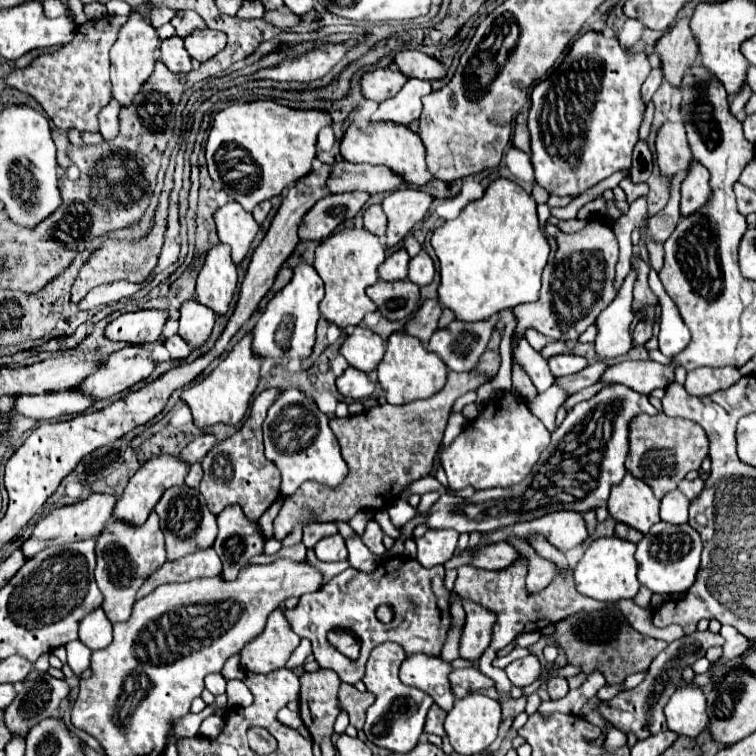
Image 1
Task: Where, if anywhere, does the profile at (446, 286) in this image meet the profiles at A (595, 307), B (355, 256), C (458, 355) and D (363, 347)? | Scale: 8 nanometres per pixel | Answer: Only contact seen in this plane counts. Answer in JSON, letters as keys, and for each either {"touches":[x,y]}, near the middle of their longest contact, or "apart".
{"A":{"touches":[539,290]},"B":"apart","C":{"touches":[470,322]},"D":"apart"}

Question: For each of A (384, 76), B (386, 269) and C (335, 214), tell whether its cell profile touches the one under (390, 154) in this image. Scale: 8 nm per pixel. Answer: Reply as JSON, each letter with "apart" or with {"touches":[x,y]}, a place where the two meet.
{"A":"apart","B":"apart","C":"apart"}

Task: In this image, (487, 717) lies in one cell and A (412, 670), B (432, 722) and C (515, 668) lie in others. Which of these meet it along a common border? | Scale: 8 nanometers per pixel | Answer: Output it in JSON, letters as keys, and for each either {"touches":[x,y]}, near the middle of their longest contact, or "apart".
{"A":{"touches":[452,706]},"B":{"touches":[443,723]},"C":"apart"}

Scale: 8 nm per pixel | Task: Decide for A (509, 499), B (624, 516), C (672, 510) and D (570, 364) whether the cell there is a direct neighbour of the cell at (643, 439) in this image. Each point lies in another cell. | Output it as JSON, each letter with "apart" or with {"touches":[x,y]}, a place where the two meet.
{"A":{"touches":[628,434]},"B":{"touches":[645,484]},"C":{"touches":[669,492]},"D":"apart"}

